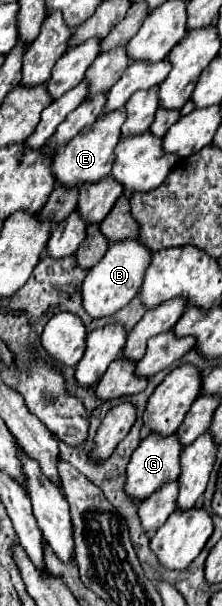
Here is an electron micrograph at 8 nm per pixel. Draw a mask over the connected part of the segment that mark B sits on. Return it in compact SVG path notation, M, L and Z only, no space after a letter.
M136 239L132 241L118 241L108 247L106 255L88 271L82 283L82 305L86 313L94 319L102 319L114 315L118 309L128 305L142 285L142 277L146 267L150 265L152 253L144 249Z

